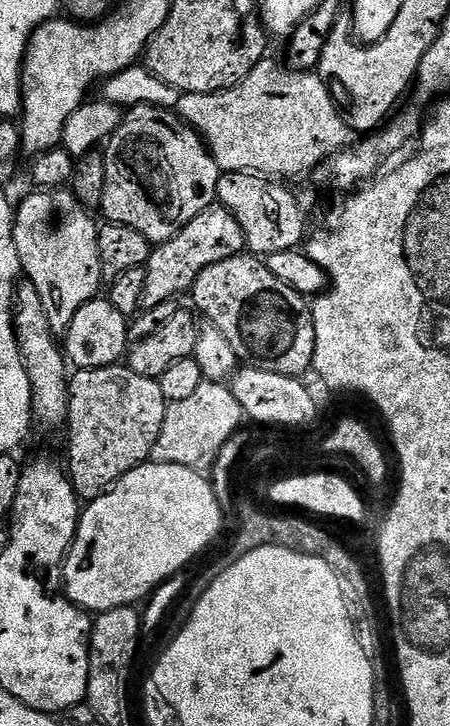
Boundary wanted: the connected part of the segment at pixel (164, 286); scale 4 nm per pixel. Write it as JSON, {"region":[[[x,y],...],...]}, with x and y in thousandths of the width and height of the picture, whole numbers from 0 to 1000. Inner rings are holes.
{"region":[[[496,284],[462,287],[431,300],[387,328],[340,340],[329,362],[318,372],[324,377],[320,419],[329,424],[351,421],[371,413],[391,413],[400,406],[424,404],[436,379],[458,366],[489,361],[544,346],[542,320],[520,295]]]}

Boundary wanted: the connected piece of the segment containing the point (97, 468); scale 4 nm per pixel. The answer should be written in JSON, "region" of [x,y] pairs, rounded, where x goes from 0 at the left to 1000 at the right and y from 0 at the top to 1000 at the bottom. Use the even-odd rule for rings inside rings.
{"region":[[[280,504],[180,507],[158,514],[151,526],[151,639],[147,654],[180,690],[216,689],[229,678],[269,661],[280,652],[336,629],[338,616],[360,592],[376,555],[364,550],[353,523],[316,521]]]}

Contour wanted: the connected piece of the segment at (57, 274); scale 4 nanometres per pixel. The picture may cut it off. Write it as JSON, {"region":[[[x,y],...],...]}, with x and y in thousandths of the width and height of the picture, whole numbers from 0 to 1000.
{"region":[[[149,258],[93,259],[71,262],[31,292],[27,304],[27,321],[31,322],[31,339],[40,339],[40,355],[51,379],[76,394],[84,394],[84,405],[93,405],[93,416],[102,421],[102,433],[111,438],[111,449],[129,460],[151,456],[156,444],[164,441],[164,433],[191,421],[191,416],[216,412],[213,402],[227,393],[231,373],[222,365],[218,350],[218,303],[207,293],[187,285],[184,278],[171,273],[169,266]]]}

